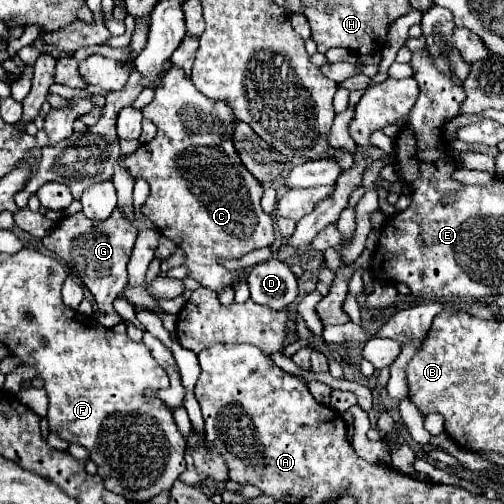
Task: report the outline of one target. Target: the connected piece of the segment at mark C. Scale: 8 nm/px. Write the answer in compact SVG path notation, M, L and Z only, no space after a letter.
M171 67L167 75L155 89L153 101L143 109L143 117L151 119L157 125L157 135L153 141L141 145L135 153L125 157L125 167L133 177L147 179L151 193L141 207L141 213L153 221L159 233L171 239L177 247L185 251L185 267L189 277L199 281L199 285L215 291L217 295L225 287L233 287L239 281L241 271L225 269L219 259L241 259L243 255L269 247L273 243L273 221L267 213L263 213L259 201L263 195L261 183L245 169L239 155L233 149L233 127L235 117L233 111L221 103L211 101L209 97L201 95L191 79L183 75L181 69Z

